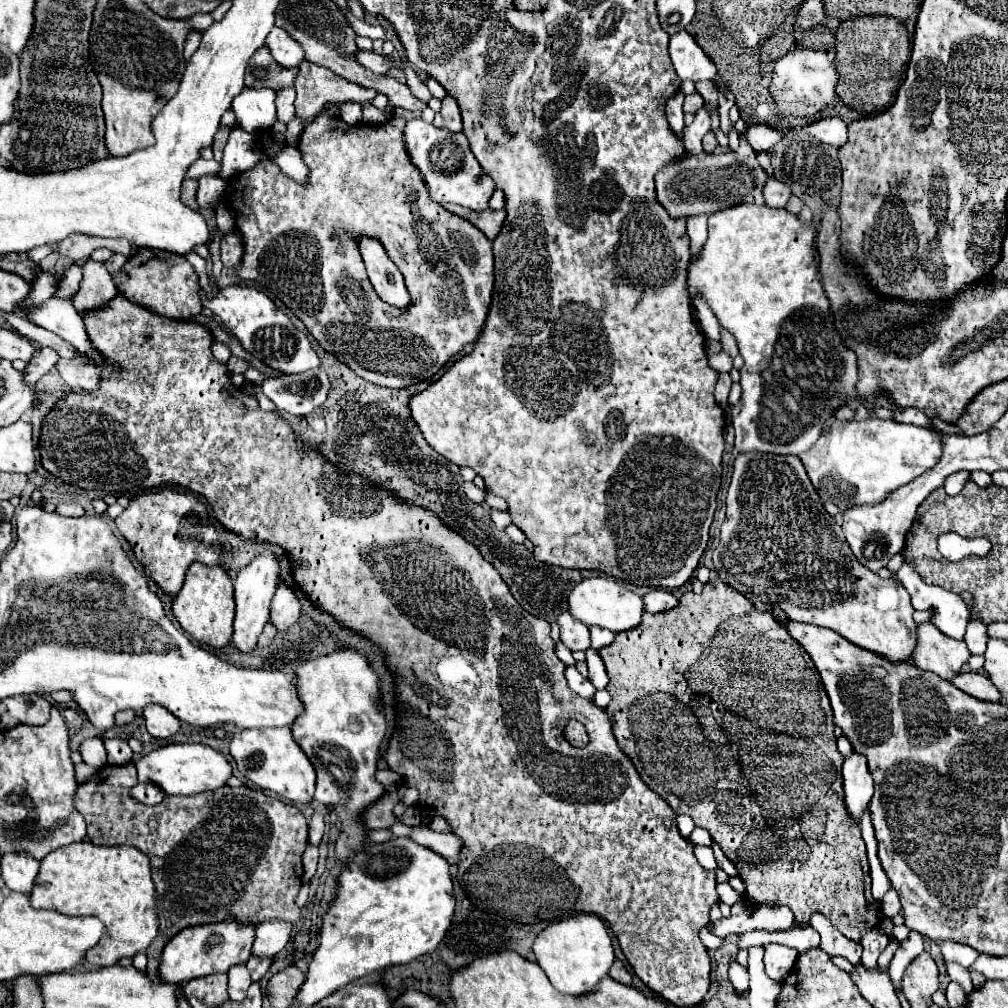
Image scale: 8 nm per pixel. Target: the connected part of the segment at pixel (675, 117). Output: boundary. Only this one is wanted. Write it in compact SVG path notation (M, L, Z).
M675 93L669 101L667 101L667 107L665 107L665 113L667 113L667 119L669 119L669 125L675 127L675 129L683 129L683 93Z

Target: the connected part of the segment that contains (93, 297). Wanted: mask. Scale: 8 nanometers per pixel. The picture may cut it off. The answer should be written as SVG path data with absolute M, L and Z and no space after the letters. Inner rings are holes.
M89 259L83 263L83 281L81 289L73 297L73 305L79 313L97 311L99 307L107 307L107 303L115 299L117 293L119 291L115 287L115 281L107 273L105 265Z

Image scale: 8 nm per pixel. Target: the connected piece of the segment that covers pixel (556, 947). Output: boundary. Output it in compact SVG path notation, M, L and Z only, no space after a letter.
M577 913L571 919L547 925L533 943L533 953L537 957L539 967L549 977L551 985L565 995L585 995L595 989L595 985L607 977L615 953L613 941L605 927L605 923L591 913Z

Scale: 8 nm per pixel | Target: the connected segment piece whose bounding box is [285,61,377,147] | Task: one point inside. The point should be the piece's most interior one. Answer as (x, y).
(315, 86)

